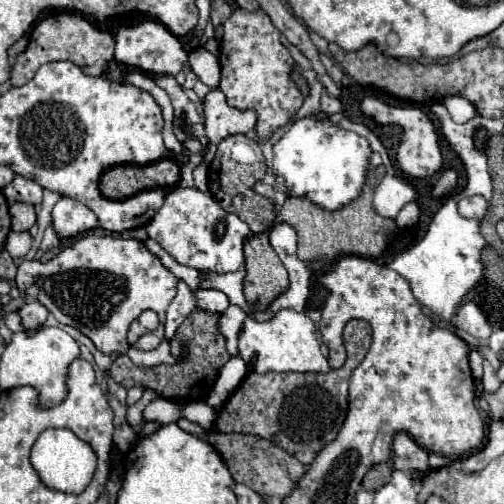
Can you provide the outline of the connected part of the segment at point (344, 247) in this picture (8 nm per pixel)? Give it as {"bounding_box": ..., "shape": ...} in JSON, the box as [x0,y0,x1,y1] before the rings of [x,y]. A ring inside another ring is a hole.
{"bounding_box":[276,166,396,262],"shape":[[[384,166],[372,168],[362,194],[352,200],[350,204],[346,204],[342,210],[336,212],[326,212],[314,204],[310,204],[308,200],[296,198],[296,196],[288,196],[280,214],[276,216],[276,222],[284,222],[290,224],[296,234],[298,234],[298,254],[302,260],[306,262],[316,262],[322,258],[338,258],[338,256],[364,256],[364,258],[378,258],[386,246],[386,240],[390,236],[390,232],[396,230],[396,222],[392,218],[384,218],[378,212],[374,212],[372,208],[372,196],[374,196],[374,188],[380,184],[380,180],[384,178],[386,170]]]}

